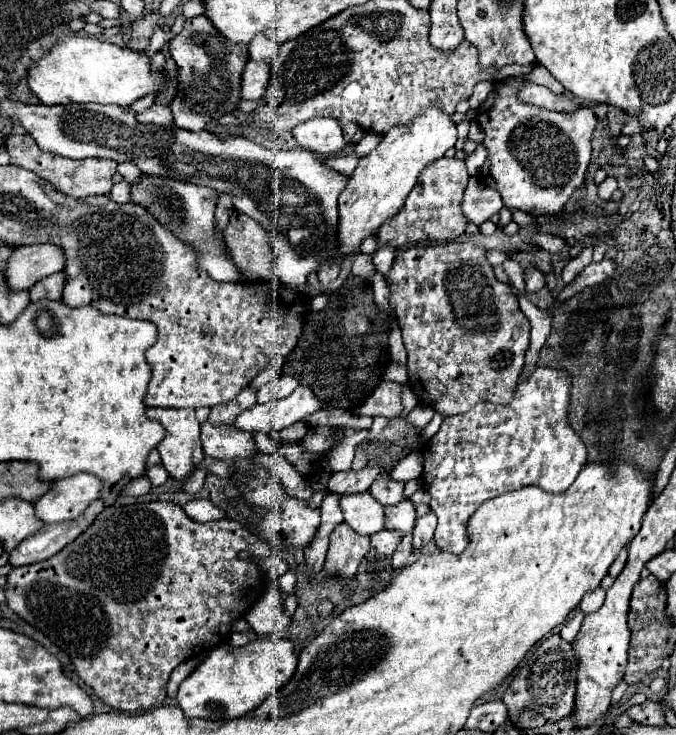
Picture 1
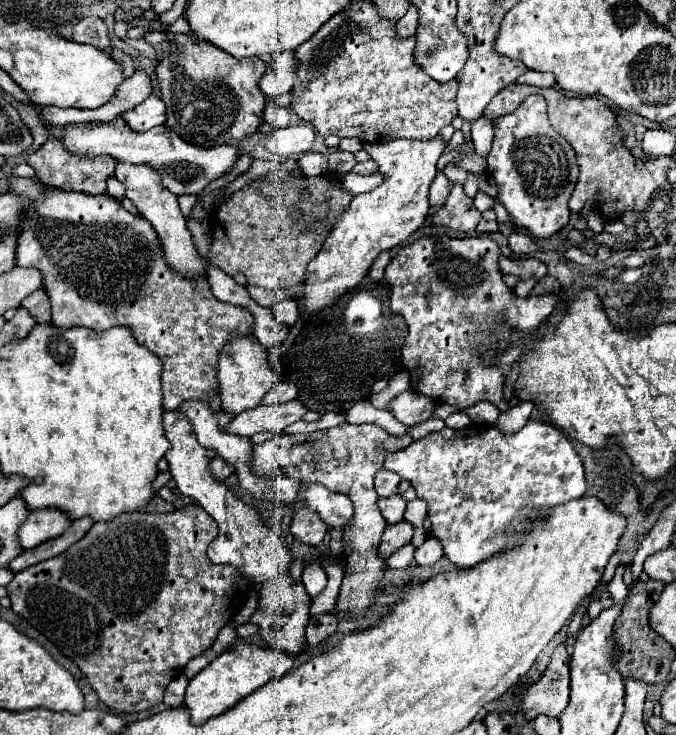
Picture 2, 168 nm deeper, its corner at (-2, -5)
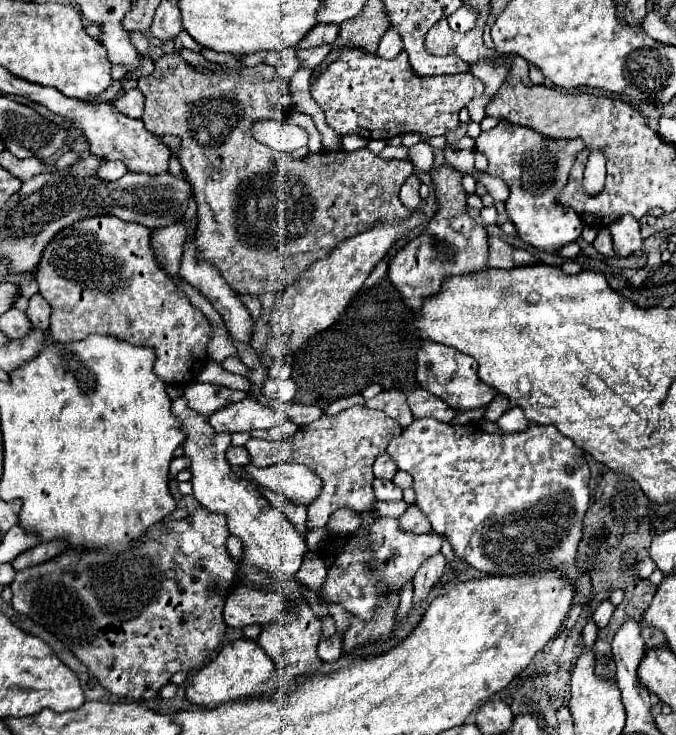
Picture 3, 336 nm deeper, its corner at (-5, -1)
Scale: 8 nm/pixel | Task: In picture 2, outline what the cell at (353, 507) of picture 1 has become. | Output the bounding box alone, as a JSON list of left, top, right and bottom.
[294,483,354,529]

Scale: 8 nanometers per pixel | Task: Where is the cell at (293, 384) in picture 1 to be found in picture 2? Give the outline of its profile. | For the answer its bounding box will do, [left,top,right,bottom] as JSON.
[262,381,298,405]

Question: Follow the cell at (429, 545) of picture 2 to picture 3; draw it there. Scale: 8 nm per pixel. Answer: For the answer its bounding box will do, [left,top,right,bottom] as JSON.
[413,553,445,605]

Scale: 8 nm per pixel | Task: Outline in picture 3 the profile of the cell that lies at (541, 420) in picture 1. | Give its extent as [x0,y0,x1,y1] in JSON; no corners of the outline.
[387,417,589,585]

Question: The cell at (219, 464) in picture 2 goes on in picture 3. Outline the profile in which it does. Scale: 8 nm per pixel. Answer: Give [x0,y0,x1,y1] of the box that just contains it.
[225,447,249,465]

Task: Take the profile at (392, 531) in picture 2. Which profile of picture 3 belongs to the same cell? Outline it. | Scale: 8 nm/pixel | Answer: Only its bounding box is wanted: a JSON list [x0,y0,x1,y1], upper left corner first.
[399,505,431,533]

